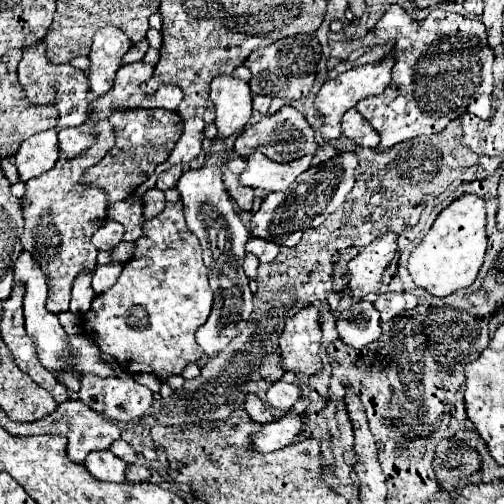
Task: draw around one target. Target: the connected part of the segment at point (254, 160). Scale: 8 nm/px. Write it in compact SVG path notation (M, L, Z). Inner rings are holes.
M256 151L246 161L248 167L240 175L240 183L270 193L270 191L284 191L300 173L304 173L304 169L308 169L312 163L312 155L300 157L286 165L286 163L272 163L268 157Z

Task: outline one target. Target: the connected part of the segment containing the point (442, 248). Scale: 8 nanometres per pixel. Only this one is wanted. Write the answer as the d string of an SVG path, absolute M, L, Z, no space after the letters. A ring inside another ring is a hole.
M466 193L444 207L428 235L410 253L408 273L416 287L428 291L434 297L448 297L458 289L470 287L482 267L486 253L486 203L480 195Z

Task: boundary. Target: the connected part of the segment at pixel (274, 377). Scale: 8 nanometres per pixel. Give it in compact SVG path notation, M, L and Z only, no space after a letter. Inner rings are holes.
M268 353L268 355L262 359L260 375L262 375L268 383L274 383L274 381L280 381L280 379L282 379L284 369L282 369L282 359L280 359L278 353Z

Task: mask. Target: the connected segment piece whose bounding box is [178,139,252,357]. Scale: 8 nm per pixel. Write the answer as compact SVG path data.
M222 139L212 145L212 157L200 169L182 173L178 181L178 191L184 203L184 217L188 229L200 239L204 249L204 265L210 269L210 287L214 291L214 307L208 321L198 329L196 341L208 357L218 355L248 323L252 313L252 293L248 287L248 277L244 275L244 245L248 243L248 229L242 225L238 213L234 211L232 197L224 189L222 167L228 161L228 147Z

